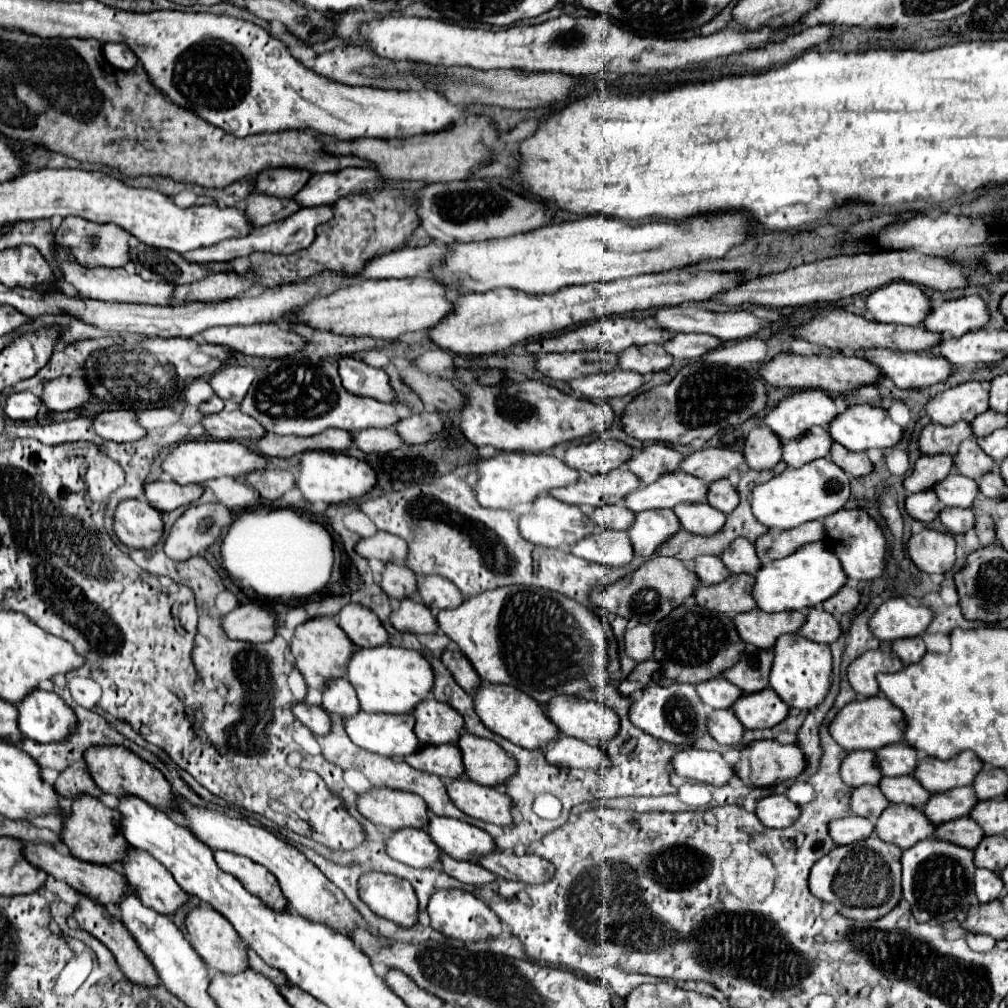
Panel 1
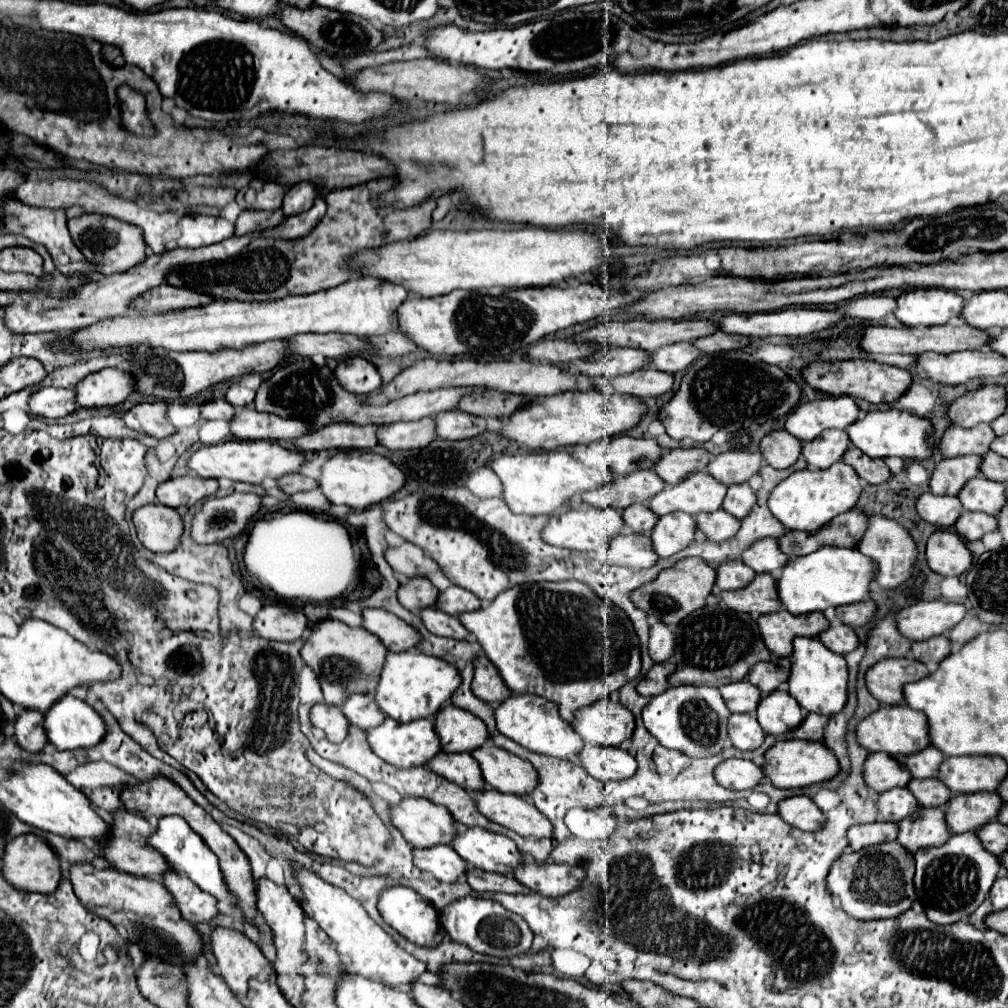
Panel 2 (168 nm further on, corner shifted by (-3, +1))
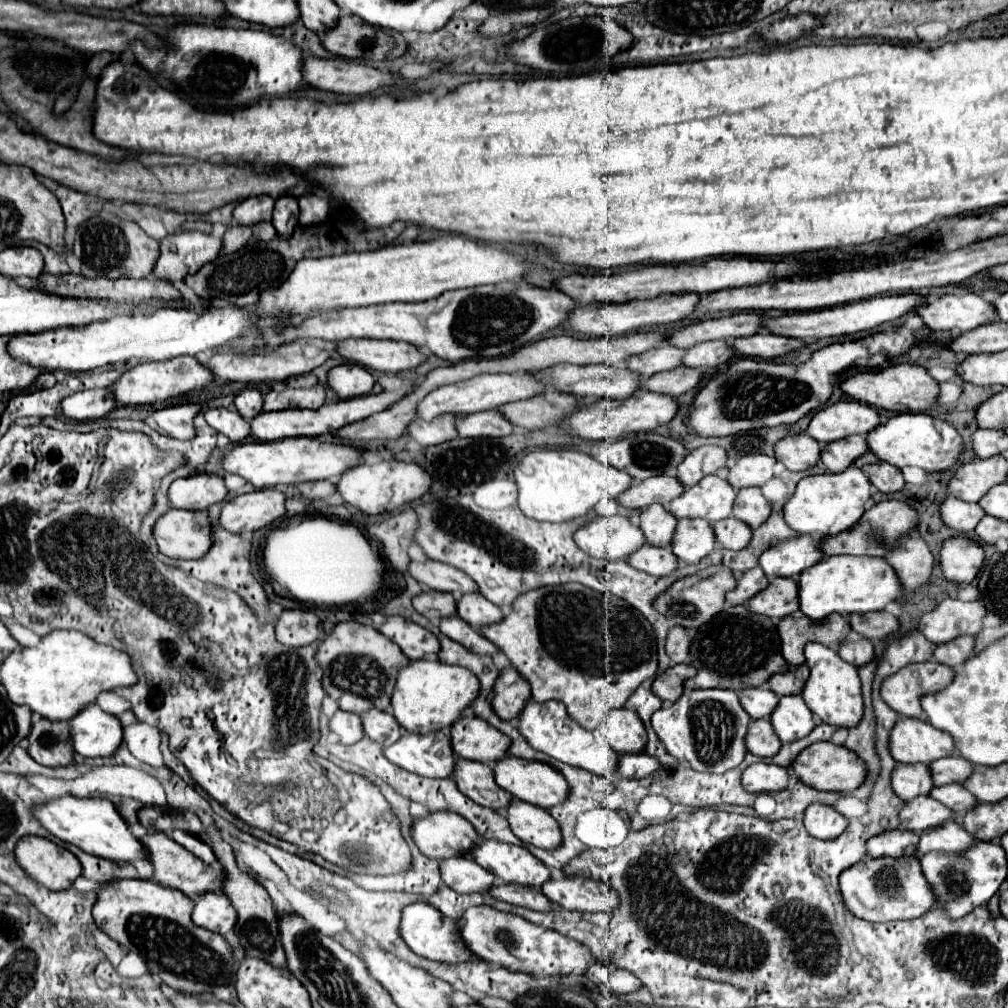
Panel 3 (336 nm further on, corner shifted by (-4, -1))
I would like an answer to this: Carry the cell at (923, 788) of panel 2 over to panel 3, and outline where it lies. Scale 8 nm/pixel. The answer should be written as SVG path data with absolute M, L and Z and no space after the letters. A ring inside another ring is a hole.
M949 784L931 790L931 796L941 804L957 810L957 814L965 814L977 806L977 798L963 784Z

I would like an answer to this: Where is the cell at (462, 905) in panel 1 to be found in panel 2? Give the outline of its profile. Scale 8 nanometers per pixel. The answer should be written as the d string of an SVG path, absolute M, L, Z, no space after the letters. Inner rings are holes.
M474 896L458 898L458 900L450 902L446 908L442 908L440 910L440 924L442 924L444 932L454 942L466 944L474 952L490 954L496 958L512 958L516 954L530 952L532 938L534 938L532 930L528 928L528 924L520 916L514 916L512 912L508 912L504 906L500 906L500 902L474 898Z

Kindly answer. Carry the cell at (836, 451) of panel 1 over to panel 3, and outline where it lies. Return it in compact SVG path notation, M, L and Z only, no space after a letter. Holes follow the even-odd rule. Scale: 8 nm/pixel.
M867 452L865 456L861 456L857 462L855 462L857 468L861 468L871 484L883 492L883 494L893 494L893 492L899 492L903 486L905 486L905 480L903 480L903 474L899 468L887 464L887 462L881 462L877 456L873 456L871 452Z

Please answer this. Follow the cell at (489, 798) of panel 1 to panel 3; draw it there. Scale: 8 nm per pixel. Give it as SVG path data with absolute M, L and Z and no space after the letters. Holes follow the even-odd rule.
M513 800L507 808L507 820L513 834L525 844L533 844L537 848L561 846L561 828L557 820L539 806Z

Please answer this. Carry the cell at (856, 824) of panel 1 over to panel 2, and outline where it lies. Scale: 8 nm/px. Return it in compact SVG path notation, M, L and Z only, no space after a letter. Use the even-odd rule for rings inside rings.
M870 822L870 824L856 824L848 828L848 842L852 850L874 846L884 840L896 840L894 822Z

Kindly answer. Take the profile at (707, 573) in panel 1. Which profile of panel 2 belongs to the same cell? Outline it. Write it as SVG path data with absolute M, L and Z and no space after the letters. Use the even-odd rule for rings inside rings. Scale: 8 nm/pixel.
M726 560L716 568L716 586L720 590L738 590L746 586L756 574L742 560Z

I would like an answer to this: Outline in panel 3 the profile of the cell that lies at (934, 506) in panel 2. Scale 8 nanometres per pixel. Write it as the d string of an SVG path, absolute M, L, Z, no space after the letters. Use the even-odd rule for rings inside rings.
M947 496L941 504L941 518L943 522L957 530L957 532L971 532L979 524L979 520L985 516L985 510L979 504L963 502L955 496Z

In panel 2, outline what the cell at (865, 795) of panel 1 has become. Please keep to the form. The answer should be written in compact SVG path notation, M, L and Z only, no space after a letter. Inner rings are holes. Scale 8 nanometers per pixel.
M892 788L878 796L876 808L880 820L900 822L904 816L916 812L920 806L916 804L916 798L906 788Z

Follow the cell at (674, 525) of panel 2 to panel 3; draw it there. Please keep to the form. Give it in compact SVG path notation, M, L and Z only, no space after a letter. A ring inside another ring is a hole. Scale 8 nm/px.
M681 518L673 540L673 554L685 564L699 564L715 548L713 524L699 518Z

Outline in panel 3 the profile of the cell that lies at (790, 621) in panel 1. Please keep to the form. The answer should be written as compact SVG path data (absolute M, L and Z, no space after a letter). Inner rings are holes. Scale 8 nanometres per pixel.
M795 614L779 622L779 634L785 660L793 666L801 666L805 664L803 648L807 642L819 642L831 650L839 648L847 638L847 620L841 614L831 614L821 622L813 622L805 618L805 614Z

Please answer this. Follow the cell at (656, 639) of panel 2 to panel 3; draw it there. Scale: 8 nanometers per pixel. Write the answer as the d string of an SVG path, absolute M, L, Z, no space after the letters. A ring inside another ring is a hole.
M675 626L669 630L669 636L667 636L667 654L669 658L679 664L679 662L685 662L687 656L689 656L689 648L691 648L691 638L687 634L685 628L681 626Z

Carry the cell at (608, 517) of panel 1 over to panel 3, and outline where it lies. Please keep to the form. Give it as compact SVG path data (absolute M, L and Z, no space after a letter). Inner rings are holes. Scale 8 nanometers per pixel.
M653 504L641 512L639 528L645 534L645 540L649 546L671 546L673 532L677 526L677 518L663 510L661 504Z

